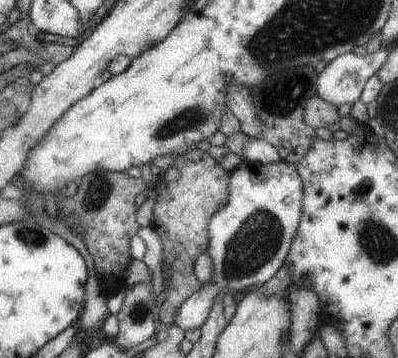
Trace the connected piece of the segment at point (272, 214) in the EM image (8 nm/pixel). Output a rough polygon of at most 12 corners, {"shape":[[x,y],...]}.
{"shape":[[241,160],[208,221],[212,279],[179,307],[202,326],[278,273],[303,213],[292,164]]}

